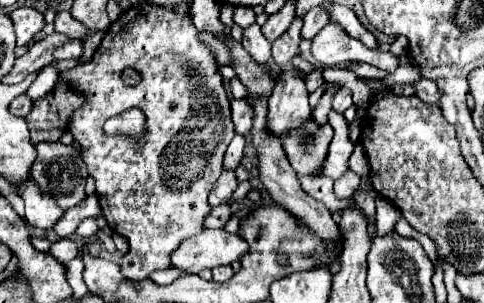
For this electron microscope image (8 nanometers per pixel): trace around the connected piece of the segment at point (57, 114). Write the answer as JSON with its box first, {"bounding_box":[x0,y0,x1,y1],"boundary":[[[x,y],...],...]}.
{"bounding_box":[25,84,83,142],"boundary":[[[65,84],[57,86],[41,100],[35,102],[31,114],[25,118],[31,130],[31,142],[57,142],[67,130],[69,116],[83,104],[81,96],[71,92]]]}

